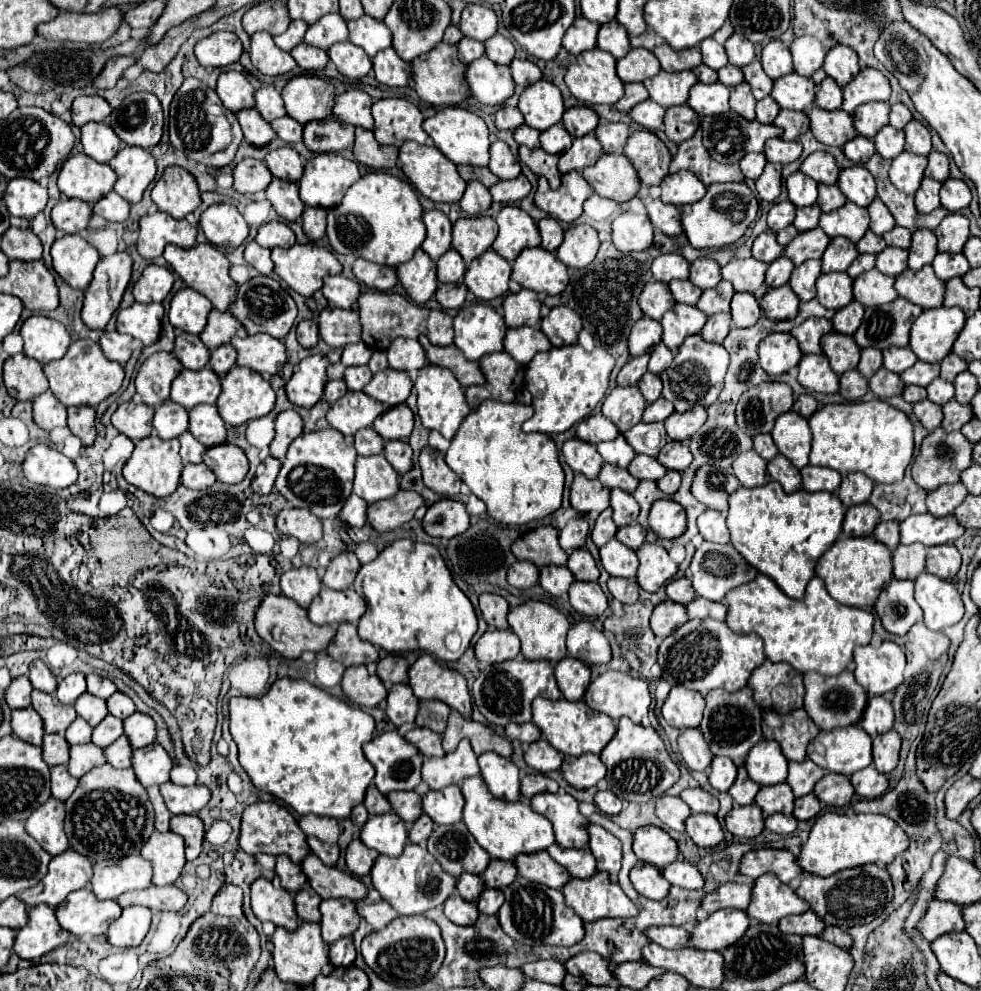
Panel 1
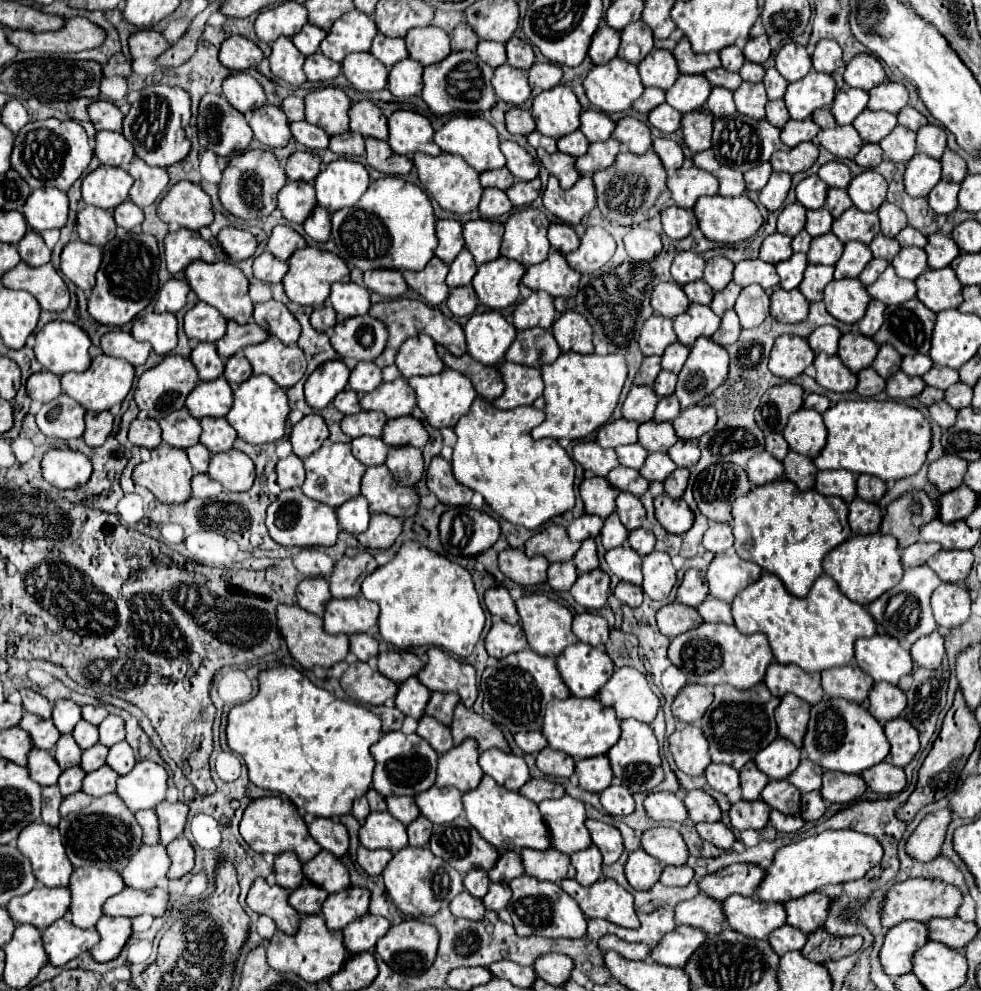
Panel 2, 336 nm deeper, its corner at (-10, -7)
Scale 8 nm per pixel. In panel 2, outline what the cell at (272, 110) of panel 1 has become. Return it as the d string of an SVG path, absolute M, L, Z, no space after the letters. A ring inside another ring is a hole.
M286 96L282 102L282 110L290 122L302 120L304 118L304 100L298 96Z

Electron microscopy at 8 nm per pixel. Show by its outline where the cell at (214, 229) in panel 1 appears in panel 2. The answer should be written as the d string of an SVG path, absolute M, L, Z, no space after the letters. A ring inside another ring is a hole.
M228 226L224 230L220 230L220 234L216 236L222 250L230 256L232 262L240 262L240 260L248 260L250 256L254 256L256 250L256 238L240 228Z

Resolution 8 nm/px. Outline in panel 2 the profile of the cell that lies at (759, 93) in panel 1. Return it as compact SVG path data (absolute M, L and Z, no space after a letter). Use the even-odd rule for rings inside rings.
M768 68L766 76L764 76L764 86L768 92L768 100L778 100L778 98L784 98L788 82L786 82L786 78L780 76L780 72L776 68Z

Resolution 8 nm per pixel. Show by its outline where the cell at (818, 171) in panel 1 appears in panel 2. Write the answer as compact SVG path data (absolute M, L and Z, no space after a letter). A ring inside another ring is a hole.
M826 162L820 166L818 170L818 176L830 186L830 188L848 188L852 176L850 176L850 170L846 164L842 162Z

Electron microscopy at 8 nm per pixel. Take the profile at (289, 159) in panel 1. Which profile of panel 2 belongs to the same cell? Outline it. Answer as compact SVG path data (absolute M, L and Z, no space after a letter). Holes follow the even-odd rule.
M294 152L286 162L286 176L296 182L314 182L320 172L322 160L314 152Z

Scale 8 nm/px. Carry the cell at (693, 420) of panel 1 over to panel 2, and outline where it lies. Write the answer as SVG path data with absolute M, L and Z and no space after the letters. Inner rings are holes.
M690 406L686 410L680 410L680 414L672 420L672 424L680 438L696 440L714 428L716 412L712 406Z

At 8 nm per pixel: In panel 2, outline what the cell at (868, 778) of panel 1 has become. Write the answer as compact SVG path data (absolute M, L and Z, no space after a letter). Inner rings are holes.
M880 762L872 768L868 768L866 772L862 772L862 778L866 780L870 790L874 790L876 794L882 794L882 796L892 796L906 788L904 770L888 764L888 762Z

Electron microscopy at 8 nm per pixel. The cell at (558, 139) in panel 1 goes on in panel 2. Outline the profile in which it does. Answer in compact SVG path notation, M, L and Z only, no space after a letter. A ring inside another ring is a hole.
M580 130L570 132L570 134L566 134L566 136L562 136L558 140L558 150L564 152L564 154L570 154L574 158L582 156L588 150L588 146L590 146L590 142L588 142L588 138Z

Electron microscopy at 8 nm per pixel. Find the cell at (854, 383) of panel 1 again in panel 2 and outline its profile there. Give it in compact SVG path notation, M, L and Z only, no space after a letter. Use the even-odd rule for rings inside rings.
M864 368L862 372L858 372L858 386L856 392L864 398L872 398L876 394L880 394L884 390L884 378L878 376L878 372L874 368Z

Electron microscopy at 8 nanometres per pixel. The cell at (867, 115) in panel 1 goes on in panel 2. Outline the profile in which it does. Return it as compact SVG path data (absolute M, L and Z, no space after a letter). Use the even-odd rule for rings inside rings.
M864 110L854 122L852 126L858 130L860 138L864 142L880 142L882 138L886 138L892 128L896 126L896 116L890 112L872 112L872 110Z

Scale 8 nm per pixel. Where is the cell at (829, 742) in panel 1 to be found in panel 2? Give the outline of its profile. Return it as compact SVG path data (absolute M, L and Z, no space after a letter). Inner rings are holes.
M822 698L810 708L810 722L802 748L806 750L806 756L824 770L860 774L886 758L890 752L890 742L880 722L874 720L874 716L870 716L862 704L842 698Z

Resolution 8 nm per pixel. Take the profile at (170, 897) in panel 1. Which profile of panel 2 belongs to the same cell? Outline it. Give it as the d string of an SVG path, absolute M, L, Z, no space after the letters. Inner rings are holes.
M124 888L116 896L110 896L106 904L102 906L102 912L106 916L140 916L140 914L152 914L162 916L168 908L168 892L162 888L152 890L132 890Z

